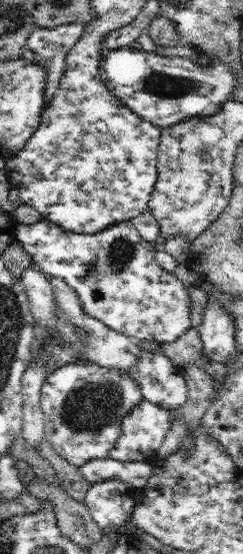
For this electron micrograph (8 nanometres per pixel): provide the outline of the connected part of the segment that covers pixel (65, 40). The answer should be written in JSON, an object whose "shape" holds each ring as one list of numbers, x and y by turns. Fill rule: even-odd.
{"shape":[[63,24,55,28,36,27,21,50,21,57,45,68,45,100,51,101,65,72,65,56,83,36,85,25]]}

